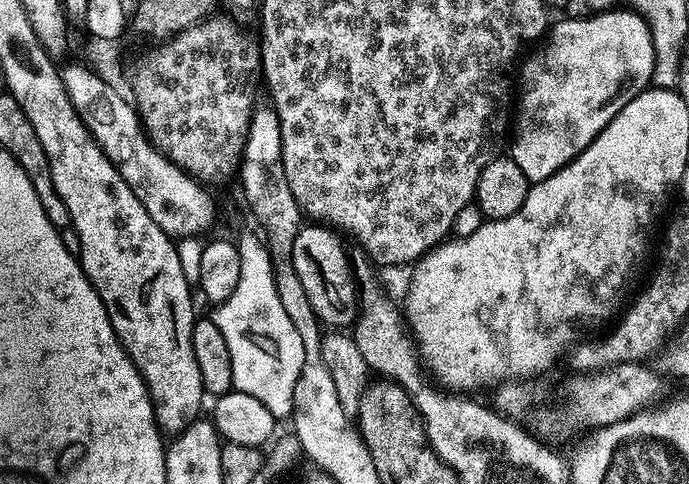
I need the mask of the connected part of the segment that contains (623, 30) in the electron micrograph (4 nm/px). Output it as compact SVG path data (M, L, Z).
M620 11L603 12L594 18L581 20L560 18L557 24L555 21L549 27L539 45L541 48L528 61L525 59L519 65L518 107L514 112L516 141L512 144L510 157L518 164L528 181L550 178L576 156L584 153L590 142L594 142L596 135L620 113L622 106L638 98L638 94L642 94L652 84L656 66L652 31L639 12Z

